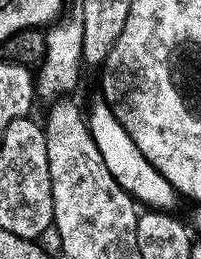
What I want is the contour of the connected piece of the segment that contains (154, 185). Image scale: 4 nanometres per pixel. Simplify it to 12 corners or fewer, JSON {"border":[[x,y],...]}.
{"border":[[110,104],[88,107],[92,141],[116,185],[151,211],[177,189],[136,149]]}

